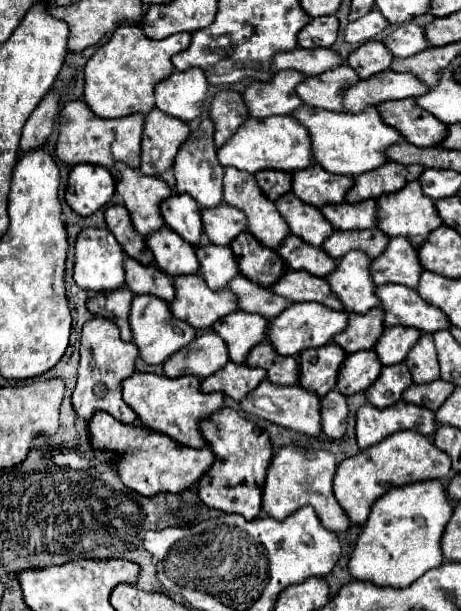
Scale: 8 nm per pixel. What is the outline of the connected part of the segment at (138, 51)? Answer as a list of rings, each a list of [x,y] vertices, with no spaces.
[[[118,26],[112,38],[96,50],[84,68],[84,100],[100,118],[122,118],[134,112],[148,114],[154,108],[154,86],[174,72],[172,56],[190,46],[190,34],[178,32],[164,40],[144,36],[140,26]]]

